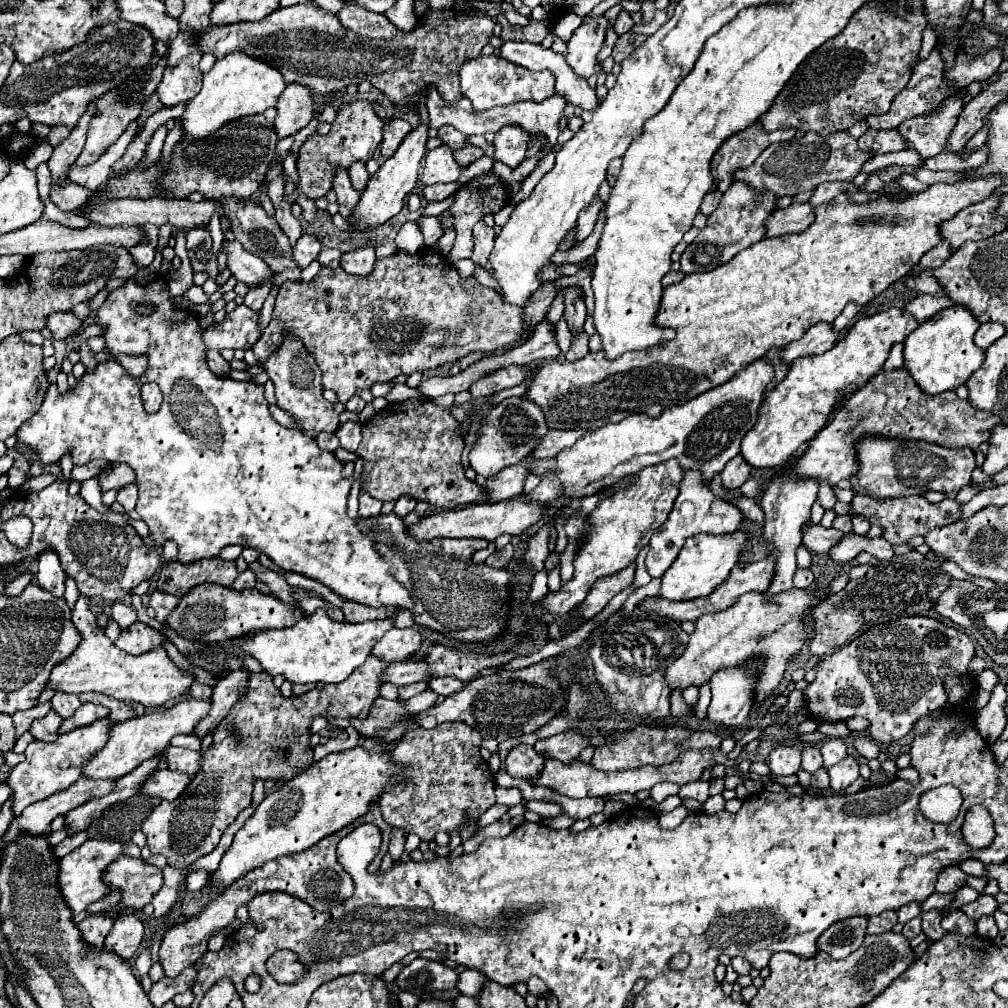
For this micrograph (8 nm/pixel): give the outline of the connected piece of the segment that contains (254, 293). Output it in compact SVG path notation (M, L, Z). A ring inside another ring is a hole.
M262 284L262 286L258 286L258 288L250 288L248 294L244 296L244 304L246 304L250 310L260 312L260 308L262 308L268 292L270 292L270 284Z

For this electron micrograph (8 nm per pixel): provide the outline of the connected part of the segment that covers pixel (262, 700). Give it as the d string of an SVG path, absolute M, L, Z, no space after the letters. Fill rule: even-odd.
M370 656L370 660L366 660L360 668L356 668L356 672L348 676L348 680L340 684L326 684L320 690L314 688L302 696L290 696L290 698L284 698L280 694L280 690L272 684L272 676L264 676L264 672L252 674L248 694L238 700L232 712L224 718L224 724L220 724L220 728L214 732L212 746L206 752L202 752L200 772L192 776L188 788L180 794L180 798L176 798L174 802L158 804L152 810L152 814L144 820L142 832L148 838L148 848L152 850L152 854L164 854L168 858L168 864L176 868L188 868L198 858L210 854L220 842L222 832L228 828L228 824L234 822L240 810L250 806L256 780L270 778L274 782L288 784L292 776L304 772L314 762L314 752L310 748L310 724L316 716L346 718L346 720L352 720L352 718L364 720L364 716L368 716L374 700L378 698L378 692L382 686L380 672L384 672L384 668L388 668L384 660L376 660L376 656Z

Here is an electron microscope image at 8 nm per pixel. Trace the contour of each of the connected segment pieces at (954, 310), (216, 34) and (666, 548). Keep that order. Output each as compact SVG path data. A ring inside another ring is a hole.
M952 304L908 334L904 340L904 366L924 392L934 396L954 390L960 384L966 384L966 380L982 366L984 350L976 348L972 340L976 330L978 320L974 314L962 304Z
M312 2L290 6L290 8L278 8L272 14L268 14L264 20L258 22L236 22L236 24L226 24L226 26L208 26L204 32L198 34L194 44L200 48L202 54L216 54L222 56L232 50L240 50L244 54L256 56L264 62L268 62L274 68L280 68L286 84L298 82L308 88L312 88L314 94L320 96L330 96L332 92L340 92L348 88L350 84L360 84L362 80L372 82L374 88L390 96L392 102L404 104L404 100L410 100L416 92L424 88L424 84L434 84L440 92L440 96L446 102L456 102L462 98L460 84L458 84L458 72L464 64L464 60L480 56L480 50L488 44L488 38L492 36L494 20L488 16L472 16L462 12L460 8L450 8L450 10L428 10L428 14L416 24L412 32L398 32L394 40L364 40L356 36L354 32L346 30L336 14L324 12ZM230 34L236 36L238 42L232 40L232 48L224 50L218 48L220 42L224 42Z
M684 470L683 478L679 485L679 494L674 502L674 508L650 540L650 552L646 556L646 570L652 578L662 578L662 572L670 568L670 564L676 560L680 548L684 546L688 536L706 532L706 534L722 534L722 532L736 532L742 530L742 512L736 510L736 506L720 500L712 493L708 484L704 483L698 470Z

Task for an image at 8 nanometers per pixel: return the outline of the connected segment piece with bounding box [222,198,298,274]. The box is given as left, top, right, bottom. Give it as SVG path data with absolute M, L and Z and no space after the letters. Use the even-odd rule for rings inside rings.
M222 198L224 214L232 220L232 232L236 234L236 240L250 252L260 256L274 274L280 274L288 268L298 268L296 260L292 260L292 246L288 242L288 236L280 230L274 218L270 218L262 206L254 204L252 200L238 200L238 198Z

